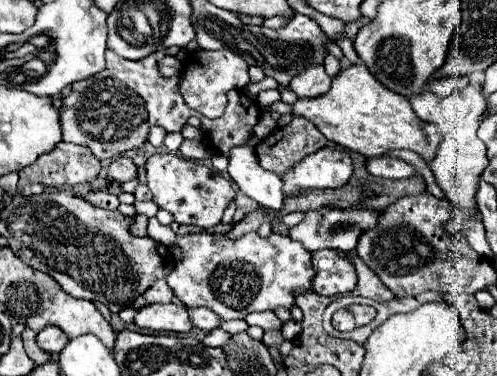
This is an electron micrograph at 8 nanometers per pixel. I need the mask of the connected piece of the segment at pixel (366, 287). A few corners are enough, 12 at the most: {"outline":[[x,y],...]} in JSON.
{"outline":[[352,254],[358,272],[356,296],[388,302],[394,294],[358,256]]}

